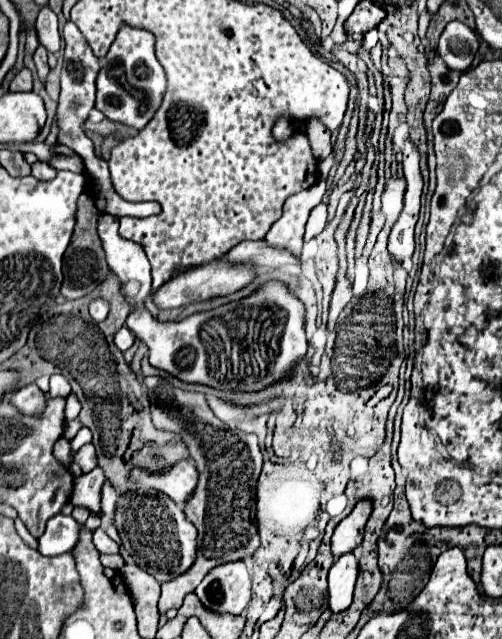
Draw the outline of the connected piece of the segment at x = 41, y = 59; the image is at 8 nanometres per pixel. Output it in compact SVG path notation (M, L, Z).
M42 45L34 51L34 63L36 63L36 69L38 69L40 79L46 81L46 75L50 73L50 67L48 67L48 51Z

